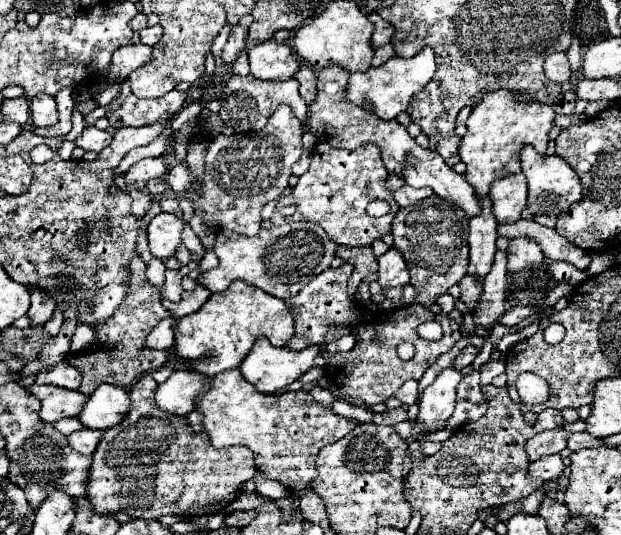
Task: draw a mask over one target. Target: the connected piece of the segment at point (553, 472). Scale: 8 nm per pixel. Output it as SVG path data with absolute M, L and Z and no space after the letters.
M553 454L553 456L545 456L537 462L531 462L529 464L529 474L535 476L535 478L541 478L541 480L551 480L551 478L557 478L561 476L563 472L563 462L561 462L561 456L559 454Z

